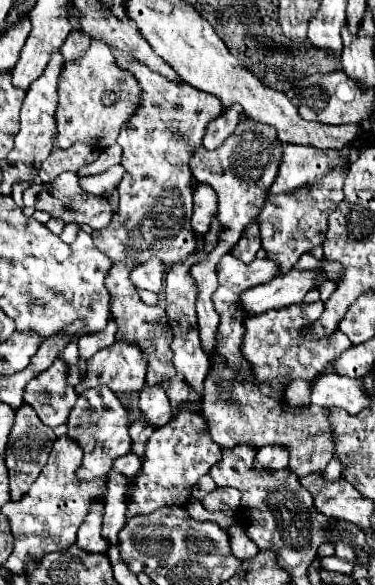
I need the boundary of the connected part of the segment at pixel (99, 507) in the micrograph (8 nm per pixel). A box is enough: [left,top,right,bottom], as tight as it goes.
[77,504,109,554]

